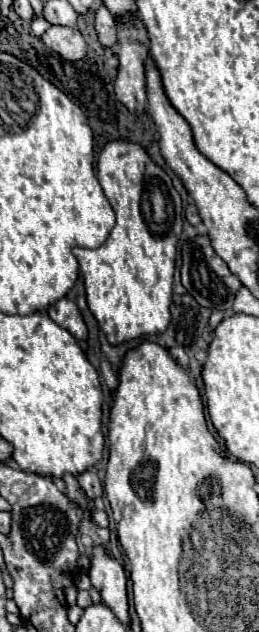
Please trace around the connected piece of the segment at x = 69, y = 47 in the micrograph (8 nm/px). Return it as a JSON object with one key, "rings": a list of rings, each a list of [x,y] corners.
{"rings":[[[52,25],[44,33],[42,41],[48,49],[52,49],[54,53],[58,53],[60,57],[64,57],[68,61],[80,61],[88,53],[88,45],[86,45],[82,33],[78,29],[72,29],[72,27]]]}

